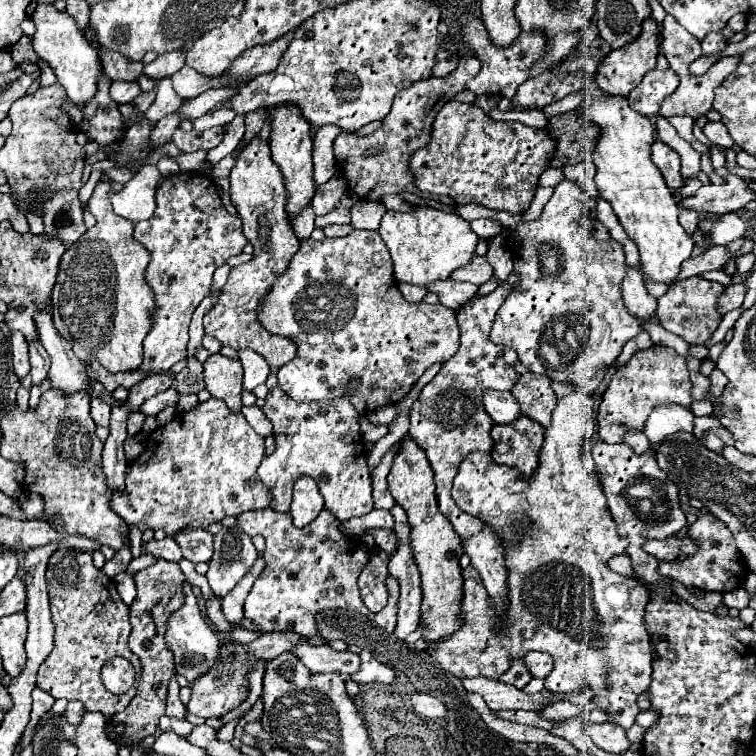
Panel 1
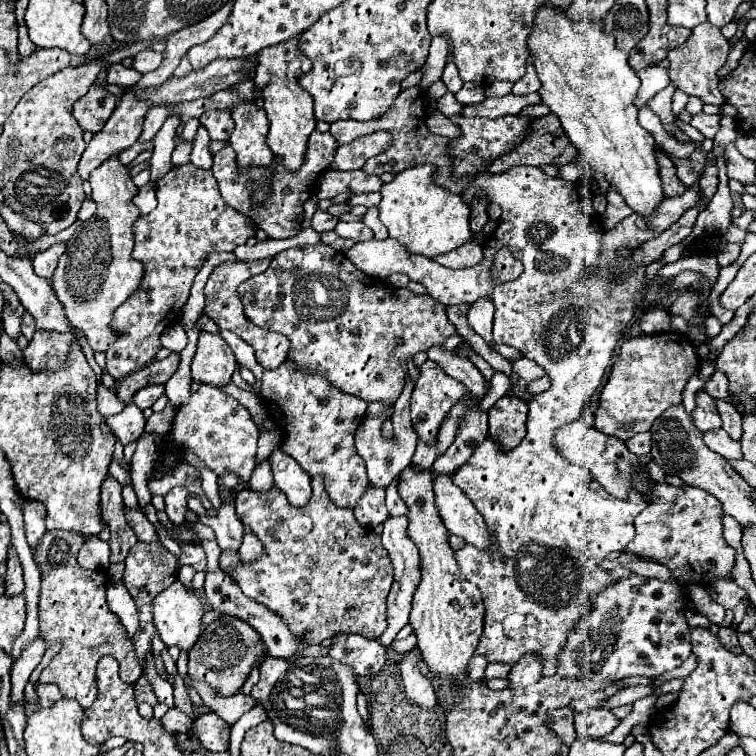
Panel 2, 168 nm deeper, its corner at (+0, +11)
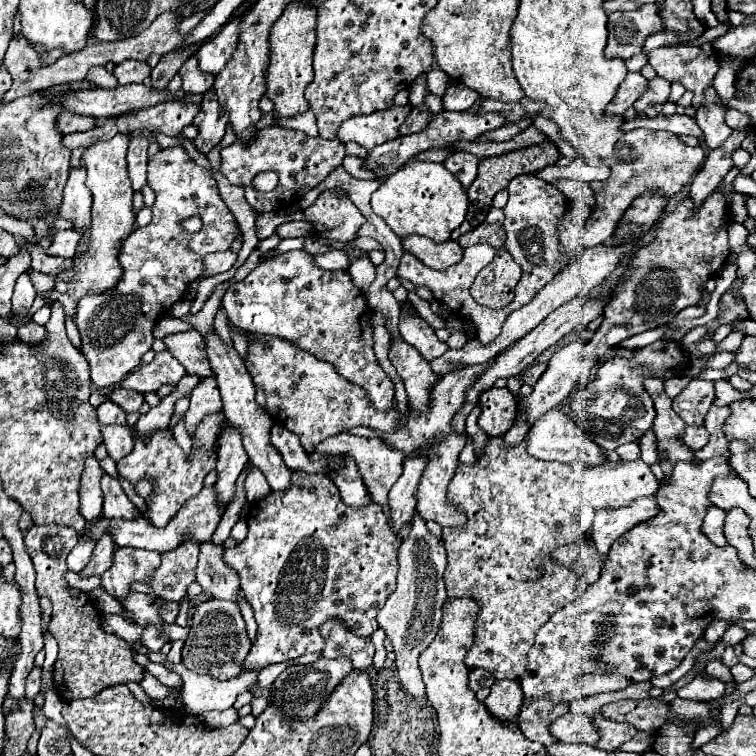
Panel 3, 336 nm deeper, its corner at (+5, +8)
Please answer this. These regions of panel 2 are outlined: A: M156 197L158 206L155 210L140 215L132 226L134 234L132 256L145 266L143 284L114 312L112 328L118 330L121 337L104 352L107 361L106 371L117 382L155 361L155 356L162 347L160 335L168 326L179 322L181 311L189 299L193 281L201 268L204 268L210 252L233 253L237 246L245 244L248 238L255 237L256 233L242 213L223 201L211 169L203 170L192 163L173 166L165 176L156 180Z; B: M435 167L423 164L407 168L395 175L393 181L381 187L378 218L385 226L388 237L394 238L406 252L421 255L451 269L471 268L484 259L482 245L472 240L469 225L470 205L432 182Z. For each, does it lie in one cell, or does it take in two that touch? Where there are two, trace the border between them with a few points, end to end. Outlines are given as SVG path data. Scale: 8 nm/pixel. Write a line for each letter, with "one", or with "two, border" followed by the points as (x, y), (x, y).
A: one
B: two, border (471, 238), (452, 250), (433, 258)

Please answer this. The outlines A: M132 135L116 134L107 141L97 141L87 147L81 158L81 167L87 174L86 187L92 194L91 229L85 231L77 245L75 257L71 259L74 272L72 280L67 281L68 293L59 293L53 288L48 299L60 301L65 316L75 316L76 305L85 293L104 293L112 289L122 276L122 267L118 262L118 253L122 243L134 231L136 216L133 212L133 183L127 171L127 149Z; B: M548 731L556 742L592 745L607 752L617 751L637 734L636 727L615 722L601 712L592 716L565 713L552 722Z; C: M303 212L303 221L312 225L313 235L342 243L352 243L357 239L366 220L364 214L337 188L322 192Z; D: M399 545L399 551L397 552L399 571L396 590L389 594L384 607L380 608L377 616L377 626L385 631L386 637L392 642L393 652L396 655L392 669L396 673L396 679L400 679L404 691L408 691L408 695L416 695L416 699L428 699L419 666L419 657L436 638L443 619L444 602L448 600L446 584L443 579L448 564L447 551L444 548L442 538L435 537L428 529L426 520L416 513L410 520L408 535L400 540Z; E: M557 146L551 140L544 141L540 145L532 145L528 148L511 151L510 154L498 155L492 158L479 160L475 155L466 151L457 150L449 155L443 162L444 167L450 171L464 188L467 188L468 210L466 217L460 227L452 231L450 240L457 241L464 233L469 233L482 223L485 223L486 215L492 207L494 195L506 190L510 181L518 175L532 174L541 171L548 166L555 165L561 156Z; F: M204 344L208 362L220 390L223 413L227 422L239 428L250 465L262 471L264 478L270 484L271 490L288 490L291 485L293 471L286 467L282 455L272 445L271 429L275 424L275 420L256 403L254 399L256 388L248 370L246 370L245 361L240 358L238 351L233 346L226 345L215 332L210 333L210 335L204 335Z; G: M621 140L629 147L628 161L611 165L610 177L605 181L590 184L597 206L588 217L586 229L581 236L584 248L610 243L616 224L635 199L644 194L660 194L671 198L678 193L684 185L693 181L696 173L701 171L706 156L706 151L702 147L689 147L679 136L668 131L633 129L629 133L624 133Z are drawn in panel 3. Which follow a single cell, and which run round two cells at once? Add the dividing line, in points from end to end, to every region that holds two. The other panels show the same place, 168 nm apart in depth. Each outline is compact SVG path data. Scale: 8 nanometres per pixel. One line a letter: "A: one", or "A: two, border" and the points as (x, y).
A: one
B: two, border (592, 716), (592, 726), (599, 735), (595, 745)
C: one
D: one
E: two, border (479, 160), (476, 175), (466, 187)
F: one
G: one

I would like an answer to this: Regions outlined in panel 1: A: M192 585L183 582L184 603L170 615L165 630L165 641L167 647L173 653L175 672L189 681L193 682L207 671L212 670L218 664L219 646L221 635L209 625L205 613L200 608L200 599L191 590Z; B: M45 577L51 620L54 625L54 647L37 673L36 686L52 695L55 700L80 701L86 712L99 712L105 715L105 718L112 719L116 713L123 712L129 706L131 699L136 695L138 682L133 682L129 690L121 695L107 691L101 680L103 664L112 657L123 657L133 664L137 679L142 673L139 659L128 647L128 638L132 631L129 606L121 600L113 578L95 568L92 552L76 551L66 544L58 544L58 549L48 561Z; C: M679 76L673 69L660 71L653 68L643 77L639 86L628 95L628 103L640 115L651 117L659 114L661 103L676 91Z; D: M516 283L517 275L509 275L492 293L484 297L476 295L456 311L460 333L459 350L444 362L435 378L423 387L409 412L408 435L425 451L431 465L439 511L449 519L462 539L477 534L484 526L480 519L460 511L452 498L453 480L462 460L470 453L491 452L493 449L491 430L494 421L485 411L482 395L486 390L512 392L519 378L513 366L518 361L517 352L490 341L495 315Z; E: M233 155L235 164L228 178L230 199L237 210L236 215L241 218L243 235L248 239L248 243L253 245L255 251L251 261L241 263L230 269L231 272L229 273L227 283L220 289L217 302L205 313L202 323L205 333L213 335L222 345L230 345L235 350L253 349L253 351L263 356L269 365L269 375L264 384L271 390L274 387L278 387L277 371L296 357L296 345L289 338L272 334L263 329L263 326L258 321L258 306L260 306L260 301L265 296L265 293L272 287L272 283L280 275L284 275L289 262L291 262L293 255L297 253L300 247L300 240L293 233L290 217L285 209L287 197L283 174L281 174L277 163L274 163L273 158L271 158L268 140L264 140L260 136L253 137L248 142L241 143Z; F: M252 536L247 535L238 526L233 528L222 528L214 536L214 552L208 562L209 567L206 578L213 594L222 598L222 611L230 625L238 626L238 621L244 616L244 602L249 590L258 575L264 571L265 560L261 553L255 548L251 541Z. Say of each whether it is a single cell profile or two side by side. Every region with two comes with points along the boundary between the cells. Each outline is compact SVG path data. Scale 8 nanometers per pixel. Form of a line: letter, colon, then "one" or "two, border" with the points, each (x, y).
A: one
B: one
C: one
D: one
E: one
F: two, border (259, 553), (242, 577), (221, 597)

